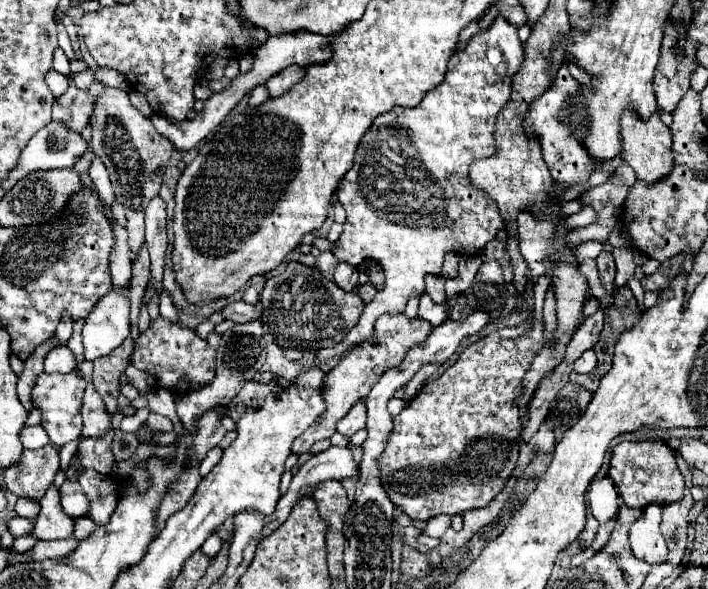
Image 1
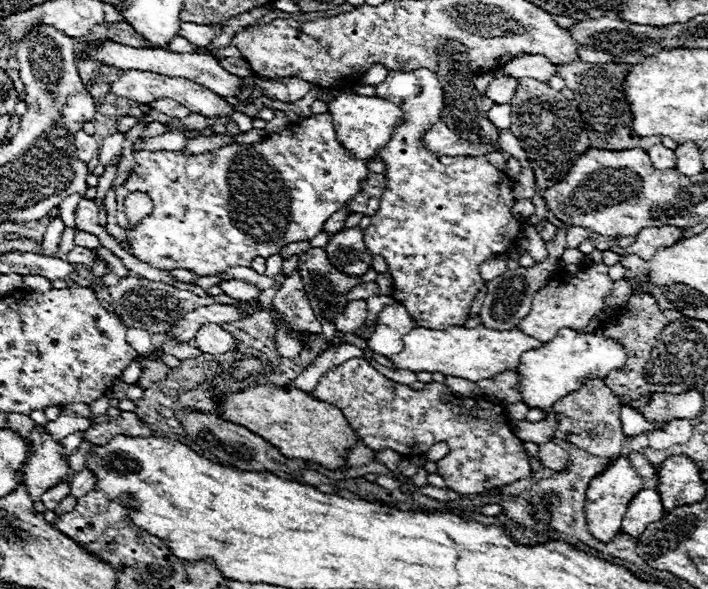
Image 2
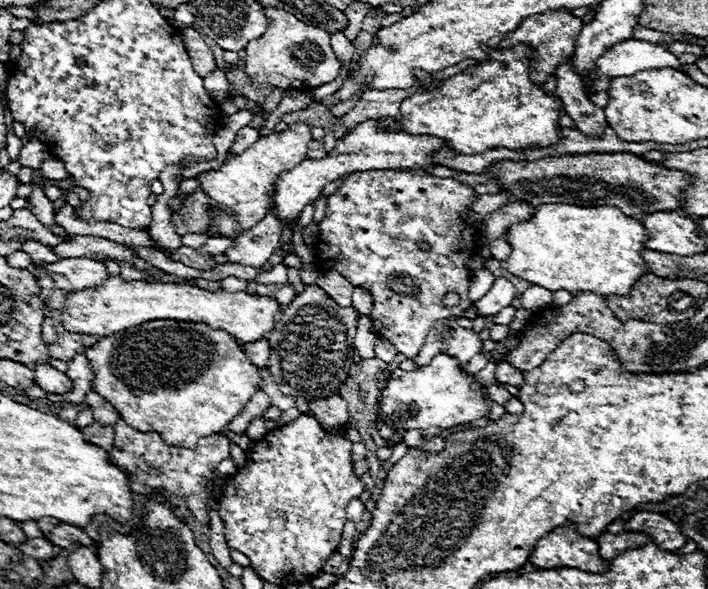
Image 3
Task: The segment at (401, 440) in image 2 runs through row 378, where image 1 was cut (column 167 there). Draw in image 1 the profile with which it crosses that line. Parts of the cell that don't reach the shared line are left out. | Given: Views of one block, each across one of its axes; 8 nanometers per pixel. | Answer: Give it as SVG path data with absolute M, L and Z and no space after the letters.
M164 318L150 320L148 330L138 336L138 340L134 342L132 364L142 372L152 374L156 378L156 386L166 388L172 394L176 394L176 386L180 380L186 380L192 390L200 390L208 386L216 374L214 348L208 346L206 340L198 338L194 330L176 322L168 322Z

